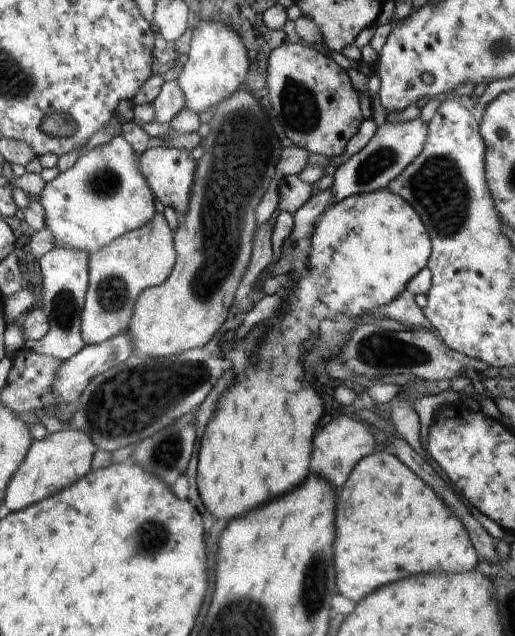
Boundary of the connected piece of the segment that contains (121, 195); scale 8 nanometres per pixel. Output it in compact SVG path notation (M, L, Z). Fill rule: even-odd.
M121 134L83 153L73 167L58 173L45 184L40 198L45 210L45 225L53 233L55 247L69 247L89 254L109 245L117 237L143 227L156 213L153 192L139 171L139 156L135 155L132 145Z

